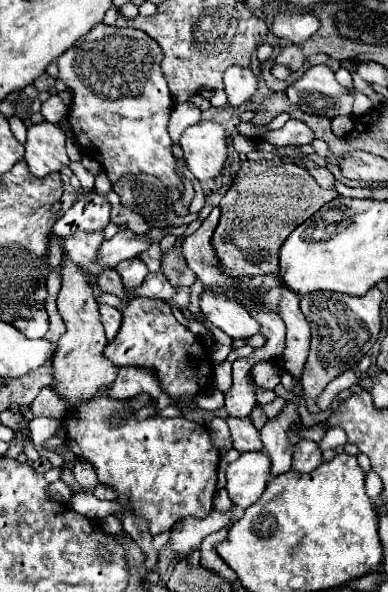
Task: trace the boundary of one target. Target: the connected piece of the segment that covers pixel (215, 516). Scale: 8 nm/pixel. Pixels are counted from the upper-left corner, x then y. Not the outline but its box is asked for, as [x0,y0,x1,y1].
[168,510,232,554]

